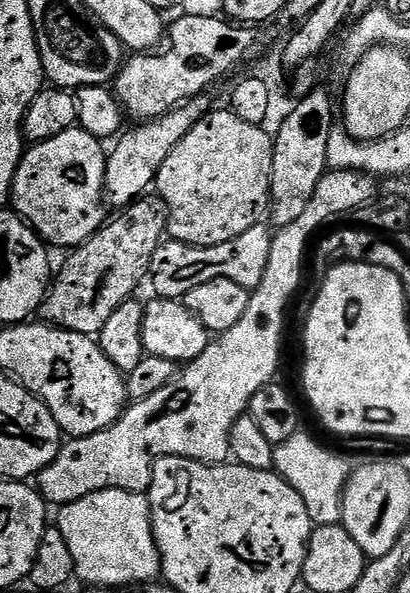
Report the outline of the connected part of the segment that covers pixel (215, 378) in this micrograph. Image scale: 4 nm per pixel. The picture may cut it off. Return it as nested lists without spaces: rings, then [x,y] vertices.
[[[326,170],[319,181],[307,209],[291,225],[280,228],[273,236],[271,257],[267,257],[267,273],[263,273],[263,281],[252,288],[247,305],[247,313],[231,329],[220,332],[199,353],[199,357],[184,364],[183,370],[159,393],[151,393],[151,397],[130,402],[116,421],[107,429],[94,435],[84,435],[78,439],[70,438],[62,446],[60,453],[42,469],[39,476],[39,490],[46,504],[64,505],[74,503],[91,493],[99,493],[107,489],[123,489],[124,491],[148,492],[153,476],[153,462],[165,455],[174,455],[184,459],[194,459],[200,463],[224,463],[230,458],[229,434],[233,431],[235,421],[249,410],[251,397],[259,393],[259,389],[269,386],[278,378],[277,366],[281,363],[281,334],[285,331],[285,310],[301,283],[301,266],[305,263],[305,246],[309,238],[324,223],[332,221],[336,215],[355,213],[363,205],[378,198],[378,180],[365,171]]]

